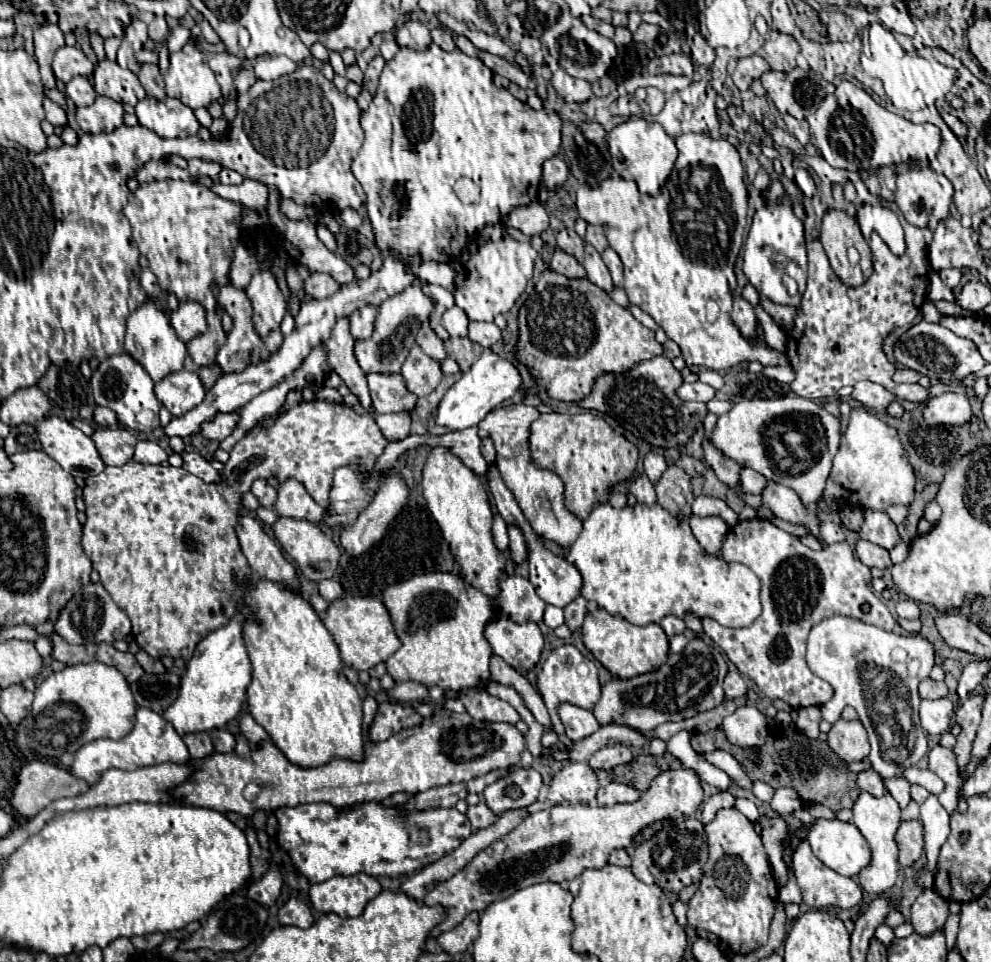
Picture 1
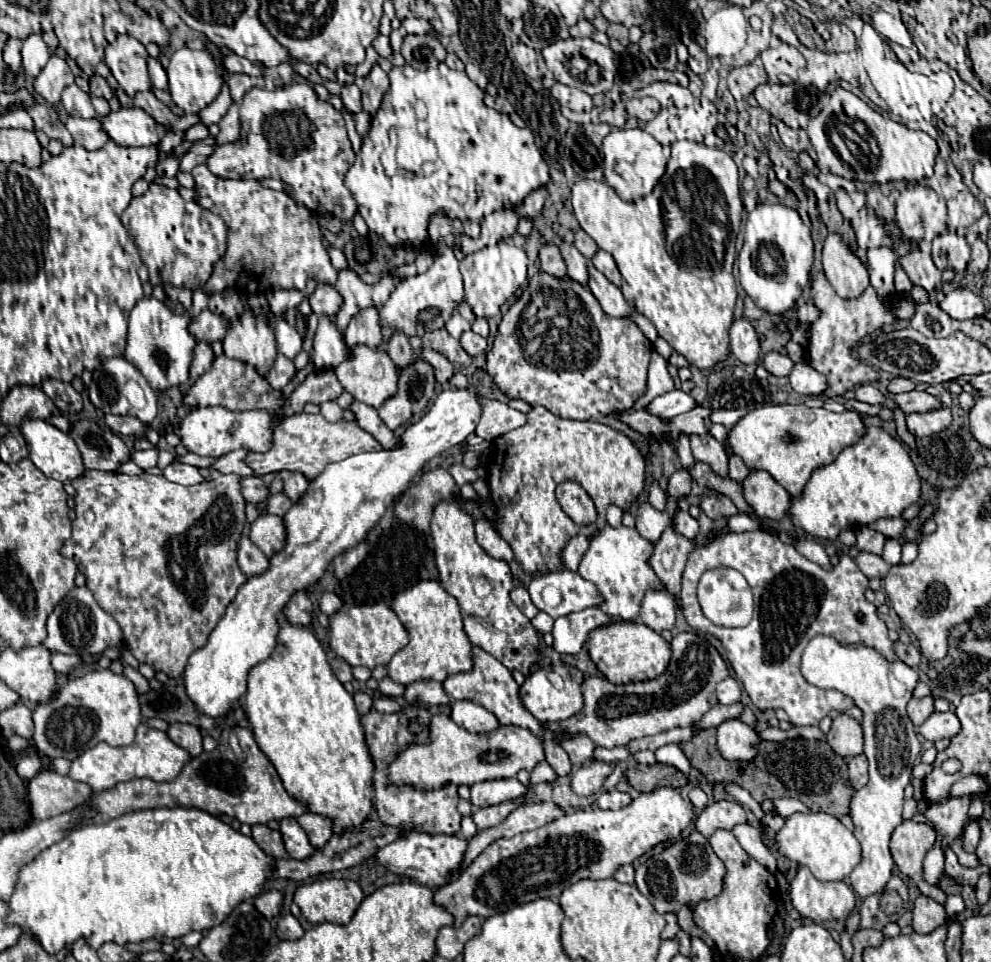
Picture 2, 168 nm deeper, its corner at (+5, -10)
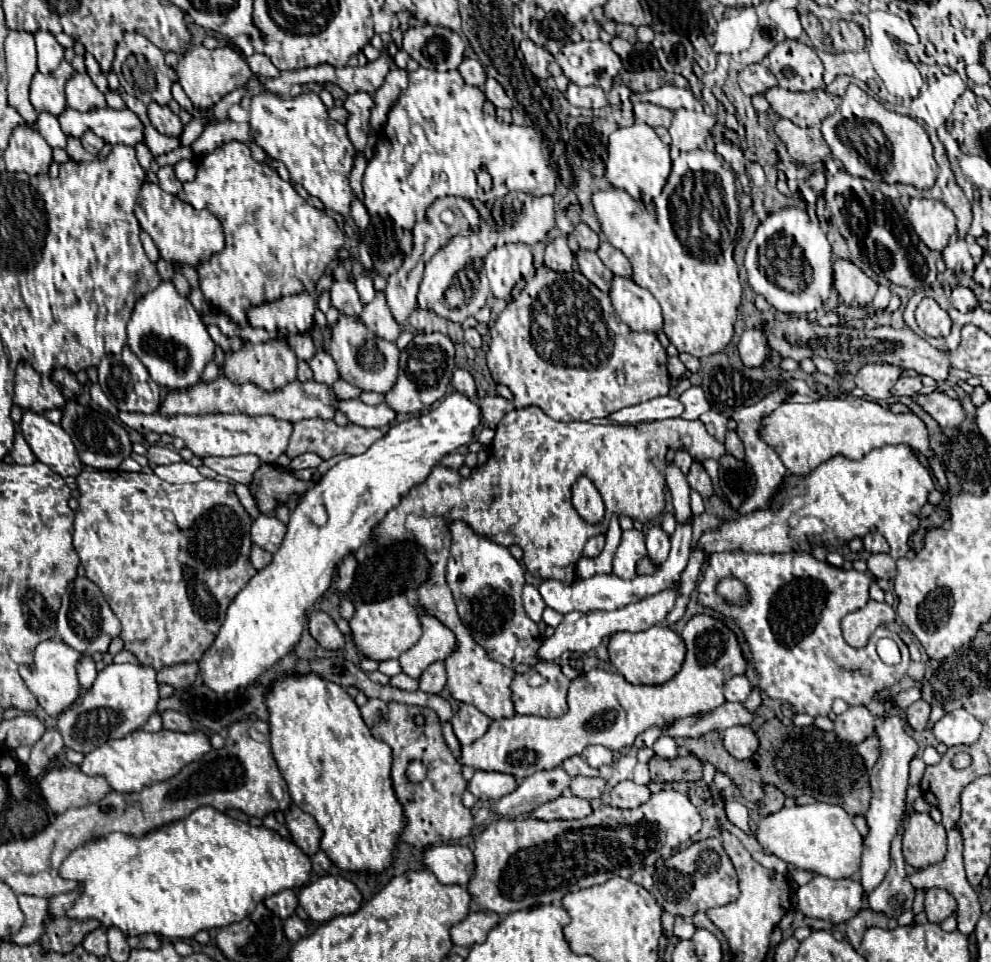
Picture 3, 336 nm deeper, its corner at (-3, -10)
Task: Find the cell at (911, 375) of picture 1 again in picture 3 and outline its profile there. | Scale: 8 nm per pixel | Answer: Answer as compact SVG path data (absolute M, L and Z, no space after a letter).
M907 375L907 377L901 377L895 385L893 385L893 389L891 389L891 395L897 395L897 397L903 397L903 395L907 395L907 397L913 397L915 393L919 393L921 391L921 377L911 377L911 375Z

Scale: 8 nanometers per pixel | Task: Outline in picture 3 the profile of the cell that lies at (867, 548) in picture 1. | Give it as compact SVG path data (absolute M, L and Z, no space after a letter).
M877 553L867 557L867 569L877 579L893 579L895 577L895 561L889 553Z

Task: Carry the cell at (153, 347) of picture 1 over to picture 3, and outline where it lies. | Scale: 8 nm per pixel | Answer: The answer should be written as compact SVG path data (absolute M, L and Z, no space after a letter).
M161 281L155 291L143 295L143 299L135 303L135 311L127 325L127 345L139 355L151 379L167 389L185 389L199 383L205 365L213 361L215 353L215 343L201 315L187 297L179 295L171 281Z

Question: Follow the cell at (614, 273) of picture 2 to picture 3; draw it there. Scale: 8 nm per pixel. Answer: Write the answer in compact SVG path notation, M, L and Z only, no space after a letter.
M603 241L603 243L599 245L599 249L597 249L597 255L599 255L599 259L601 259L615 275L631 277L631 263L629 263L629 259L627 259L617 247L613 247L611 243Z

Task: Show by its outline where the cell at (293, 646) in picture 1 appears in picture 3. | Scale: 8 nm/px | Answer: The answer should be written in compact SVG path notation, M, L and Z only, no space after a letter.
M285 675L267 695L271 749L279 771L287 783L289 795L297 807L313 815L321 827L321 849L343 871L383 873L393 865L397 839L405 829L405 813L391 783L391 747L371 737L363 723L359 707L343 687L319 679L319 675Z

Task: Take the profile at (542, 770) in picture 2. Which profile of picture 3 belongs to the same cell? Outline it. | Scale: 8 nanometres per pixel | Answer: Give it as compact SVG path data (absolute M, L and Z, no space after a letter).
M555 767L549 771L537 771L535 775L529 775L523 779L517 789L505 797L501 797L493 811L499 817L505 819L515 819L519 815L527 815L539 805L557 799L567 787L569 787L571 777L563 767Z

